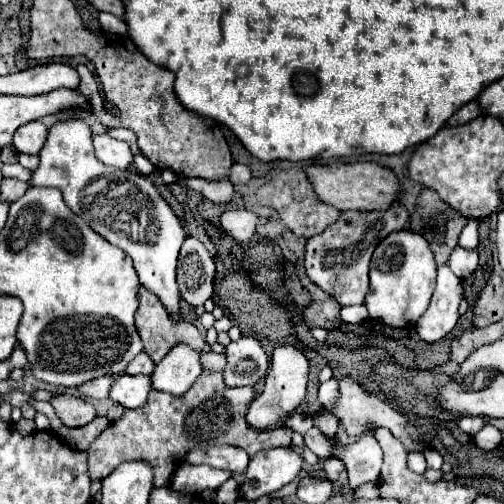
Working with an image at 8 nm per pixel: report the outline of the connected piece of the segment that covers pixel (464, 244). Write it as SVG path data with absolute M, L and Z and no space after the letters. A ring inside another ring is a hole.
M469 220L469 224L463 228L459 246L465 250L475 250L477 248L477 220Z

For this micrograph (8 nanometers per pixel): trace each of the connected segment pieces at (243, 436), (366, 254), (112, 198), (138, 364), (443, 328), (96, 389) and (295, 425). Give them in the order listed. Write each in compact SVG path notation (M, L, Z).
M207 372L193 382L189 392L173 396L167 392L149 392L146 403L111 422L87 450L91 480L103 480L121 462L145 460L153 468L153 484L167 486L173 470L181 464L181 456L189 448L209 448L213 444L231 444L243 448L249 456L267 448L289 448L291 430L253 430L245 422L245 414L253 400L253 388L225 388L221 372Z
M395 202L389 210L373 212L343 212L337 224L331 224L327 232L307 240L305 274L309 280L333 296L341 306L363 304L369 290L369 262L375 246L395 230L403 230L409 220L401 202Z
M67 120L57 122L49 130L47 142L39 152L39 168L31 174L29 184L59 188L65 204L77 216L107 242L131 256L141 286L149 288L165 304L173 320L181 318L181 292L175 282L175 266L187 232L147 176L131 170L105 168L93 154L91 128L83 120Z
M141 352L139 356L135 356L135 360L127 366L125 372L131 374L131 376L137 376L137 374L147 374L147 376L151 376L153 366L155 366L155 362L153 362L145 352Z
M449 266L437 270L437 286L429 310L417 320L417 332L425 342L443 340L459 320L459 304L463 300L461 280Z
M101 376L101 378L95 378L95 380L81 384L77 390L79 390L79 394L83 394L87 398L107 398L109 384L113 384L113 380L115 380L115 376Z
M291 414L291 416L285 418L283 426L291 428L293 432L303 434L303 432L307 432L307 430L313 426L313 418L311 418L311 416L303 416L303 414Z

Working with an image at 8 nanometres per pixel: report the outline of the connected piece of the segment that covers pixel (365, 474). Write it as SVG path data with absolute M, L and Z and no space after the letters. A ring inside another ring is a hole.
M373 433L359 436L351 444L335 444L333 457L341 460L347 468L351 490L379 479L383 453Z

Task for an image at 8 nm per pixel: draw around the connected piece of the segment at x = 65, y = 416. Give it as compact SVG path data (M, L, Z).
M57 394L51 398L51 404L55 408L55 414L67 428L79 428L89 424L97 414L91 402L85 402L83 398L75 398L69 394Z

